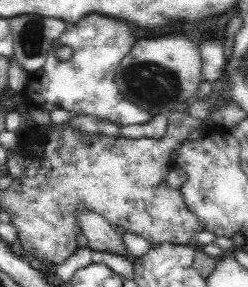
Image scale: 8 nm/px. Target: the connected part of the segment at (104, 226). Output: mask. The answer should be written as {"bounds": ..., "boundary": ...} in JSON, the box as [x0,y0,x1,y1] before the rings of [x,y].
{"bounds":[78,212,141,267],"boundary":[[[80,212],[78,214],[81,232],[89,240],[89,248],[100,252],[110,252],[116,256],[125,258],[134,267],[141,260],[140,257],[128,253],[128,248],[121,235],[112,229],[111,224],[95,212]]]}

